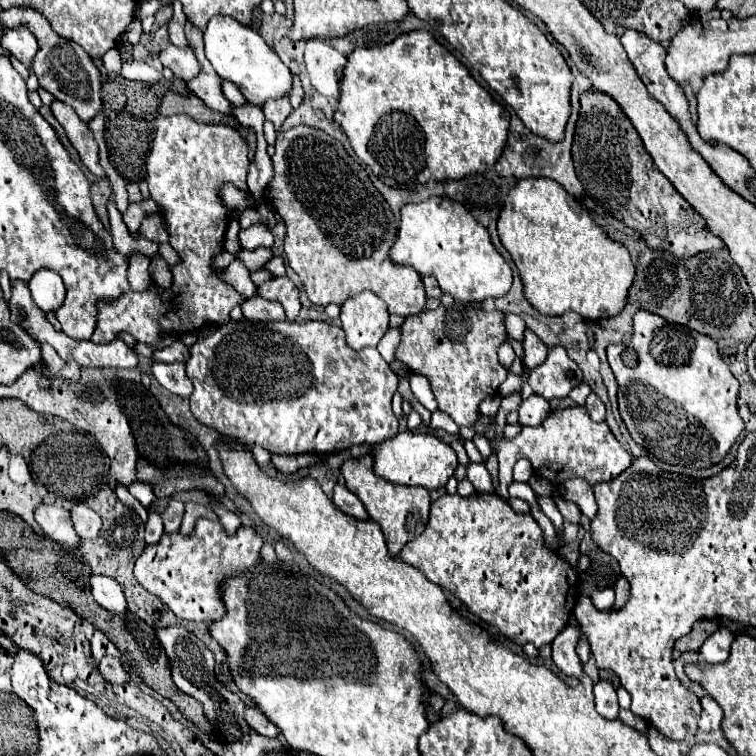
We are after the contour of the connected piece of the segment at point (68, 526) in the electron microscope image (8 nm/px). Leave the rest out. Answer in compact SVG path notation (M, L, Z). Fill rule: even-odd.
M40 505L34 513L36 523L40 525L40 529L56 543L70 547L70 549L78 549L80 547L80 537L74 531L72 525L72 517L70 511L62 509L62 507L54 507L54 505Z

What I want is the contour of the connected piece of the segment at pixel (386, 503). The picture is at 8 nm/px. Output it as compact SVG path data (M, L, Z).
M364 455L358 461L346 461L342 465L342 475L346 479L346 487L362 501L366 507L370 519L374 519L386 537L388 553L396 557L404 543L418 537L428 521L428 509L430 509L430 495L424 487L406 487L406 485L394 485L374 473L374 457Z

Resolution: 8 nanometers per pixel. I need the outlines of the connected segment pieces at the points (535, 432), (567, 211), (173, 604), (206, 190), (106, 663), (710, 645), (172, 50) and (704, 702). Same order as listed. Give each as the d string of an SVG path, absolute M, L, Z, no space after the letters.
M574 405L562 411L556 409L538 427L522 427L522 435L514 437L512 441L506 441L502 437L496 447L499 464L499 486L496 493L504 500L510 497L508 487L511 484L512 468L520 457L526 457L532 463L536 475L550 481L552 485L560 485L568 479L578 477L594 487L598 483L612 481L632 463L632 455L616 441L606 421L592 421L584 405Z
M528 177L518 181L500 211L498 235L520 271L526 299L538 313L560 317L566 311L574 311L586 321L598 321L604 317L616 317L624 309L630 285L634 283L634 265L626 247L612 241L606 231L592 221L588 209L556 181L546 177Z
M204 517L196 519L190 535L164 533L156 545L146 545L136 559L136 581L156 595L170 611L186 621L218 621L226 615L222 601L222 581L248 573L260 561L264 541L252 527L240 527L236 535L226 535L224 527Z
M186 113L170 115L170 117L156 117L154 121L154 139L150 153L146 157L146 181L150 189L150 199L154 199L160 209L168 231L168 243L172 249L180 255L180 261L170 267L172 273L172 285L160 287L154 281L150 281L148 289L144 291L128 291L120 299L114 299L112 303L98 303L98 315L96 315L96 329L92 335L94 343L108 343L110 339L116 339L120 331L130 333L140 343L156 343L164 333L190 333L198 331L208 323L228 323L230 311L236 305L242 305L246 301L244 295L240 295L230 283L226 283L220 273L222 269L212 265L212 259L220 255L224 245L224 233L228 227L230 209L224 205L220 191L226 183L232 183L240 191L248 193L246 177L248 177L248 145L240 137L240 133L230 125L214 125L214 123L198 123Z
M104 657L100 661L100 673L106 681L116 683L116 685L126 685L130 681L130 673L122 667L122 663L114 657Z
M720 627L712 635L708 635L708 639L702 643L698 655L706 663L722 663L728 657L728 653L730 653L732 639L734 639L732 631L726 629L726 627Z
M188 43L186 47L178 49L178 47L166 47L164 51L160 51L160 63L168 69L172 69L172 73L184 81L190 81L194 79L202 67L196 59L196 53L194 53L194 47Z
M704 695L700 699L700 705L702 705L702 713L700 713L698 727L702 731L716 731L716 729L720 729L720 721L722 721L720 705L710 695Z

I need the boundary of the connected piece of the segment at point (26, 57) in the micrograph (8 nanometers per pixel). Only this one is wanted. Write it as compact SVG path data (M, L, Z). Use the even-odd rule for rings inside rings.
M26 27L4 29L2 47L8 49L28 69L32 67L32 61L34 61L36 53L38 53L38 41L36 41L36 37L30 31L26 31Z

